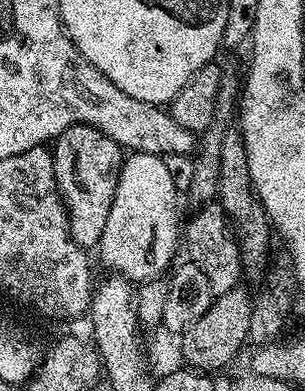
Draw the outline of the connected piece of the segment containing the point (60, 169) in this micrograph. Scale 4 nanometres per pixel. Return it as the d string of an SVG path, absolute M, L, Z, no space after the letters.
M78 123L65 129L65 133L54 140L51 156L73 241L84 249L98 248L101 233L105 233L105 221L109 221L109 209L113 209L113 197L117 193L117 181L125 158L124 148L105 137L105 133Z

